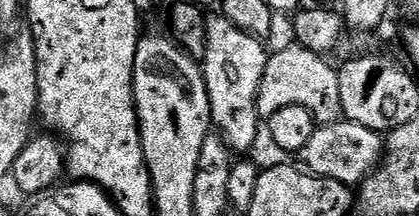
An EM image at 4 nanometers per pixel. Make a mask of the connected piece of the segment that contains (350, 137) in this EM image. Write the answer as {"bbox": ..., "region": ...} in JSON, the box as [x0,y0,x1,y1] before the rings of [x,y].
{"bbox":[299,120,383,188],"region":[[[348,120],[332,122],[326,126],[318,125],[314,129],[311,140],[299,152],[309,173],[321,178],[330,178],[342,182],[350,188],[360,187],[361,183],[377,169],[383,153],[383,138],[371,128],[363,128],[363,124],[355,124]]]}

